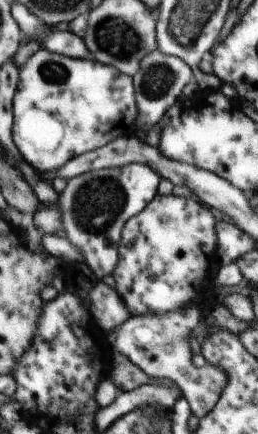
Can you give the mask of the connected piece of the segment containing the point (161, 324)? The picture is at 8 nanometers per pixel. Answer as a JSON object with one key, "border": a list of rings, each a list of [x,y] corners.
{"border":[[[191,301],[183,309],[175,309],[169,313],[145,313],[145,315],[132,316],[115,327],[111,333],[101,334],[107,337],[110,347],[117,353],[128,357],[139,369],[149,377],[168,377],[181,389],[183,397],[189,402],[191,413],[195,417],[205,417],[217,405],[223,387],[229,383],[227,373],[219,367],[208,362],[200,368],[191,363],[191,331],[199,325],[201,315],[200,301]]]}

